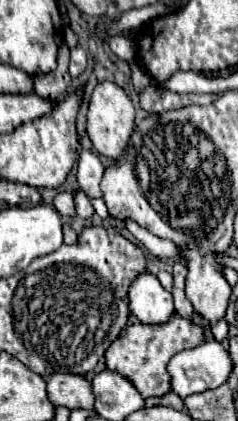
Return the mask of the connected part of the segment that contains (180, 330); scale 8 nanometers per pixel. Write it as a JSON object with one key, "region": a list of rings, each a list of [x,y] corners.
{"region":[[[177,314],[173,316],[171,322],[161,324],[161,326],[133,324],[133,326],[127,326],[121,332],[121,336],[107,348],[107,352],[105,352],[105,368],[125,376],[139,390],[139,394],[143,398],[165,396],[171,390],[169,388],[169,376],[165,376],[165,364],[177,352],[187,350],[187,348],[195,348],[201,342],[205,342],[203,328],[199,328],[197,324],[185,320],[185,318],[177,316]]]}

